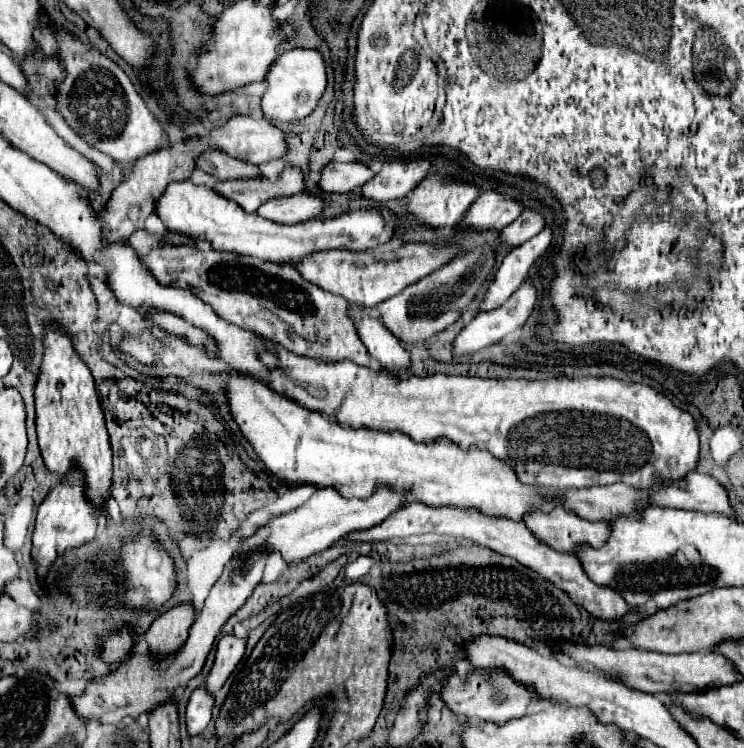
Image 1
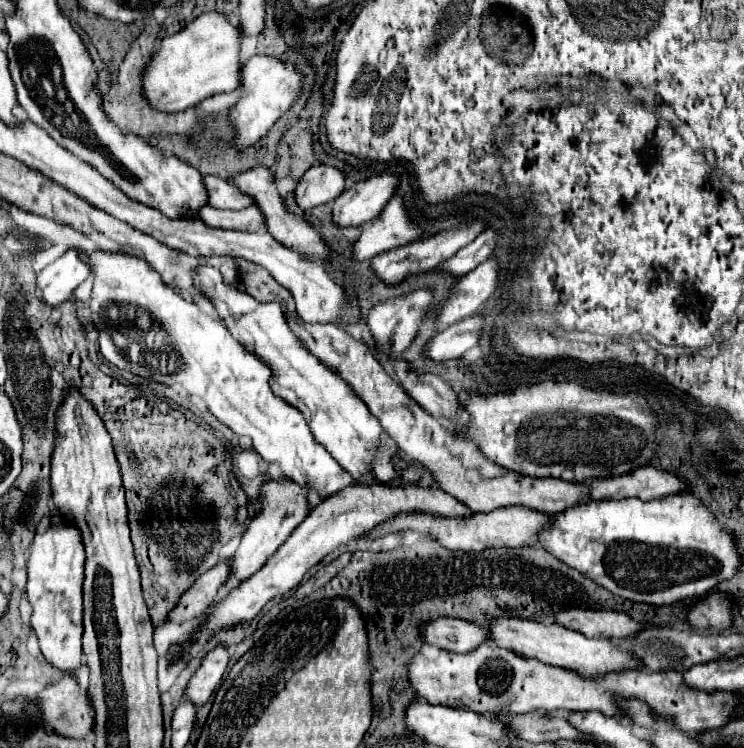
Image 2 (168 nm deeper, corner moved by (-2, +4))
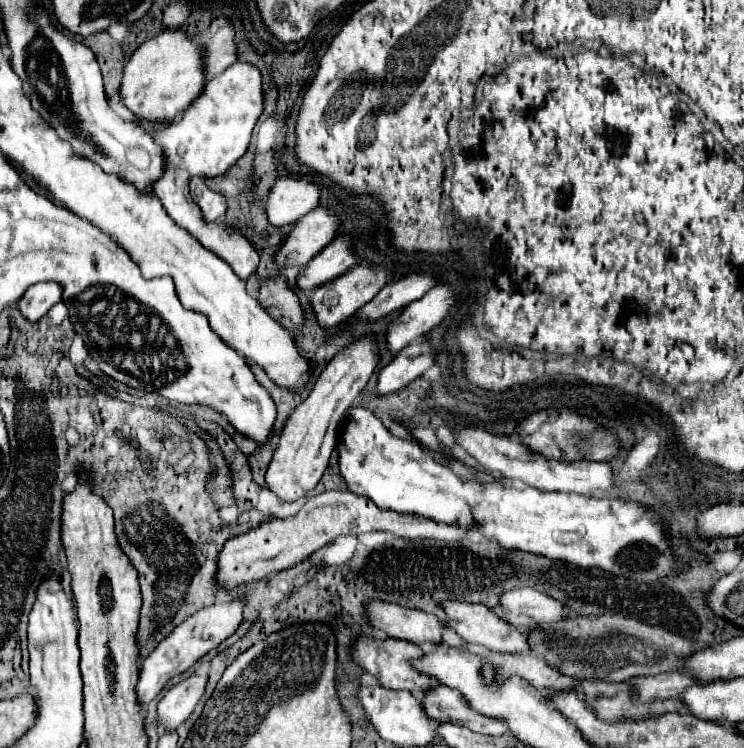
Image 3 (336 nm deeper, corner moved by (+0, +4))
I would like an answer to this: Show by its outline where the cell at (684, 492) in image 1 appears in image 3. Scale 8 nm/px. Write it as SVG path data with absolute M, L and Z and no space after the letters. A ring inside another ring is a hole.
M462 428L456 432L456 442L478 460L486 470L498 470L506 480L520 480L544 492L576 492L590 494L594 490L608 492L612 488L612 468L606 462L552 462L542 458L542 454L532 452L524 444L516 444L512 438L496 436L480 428Z

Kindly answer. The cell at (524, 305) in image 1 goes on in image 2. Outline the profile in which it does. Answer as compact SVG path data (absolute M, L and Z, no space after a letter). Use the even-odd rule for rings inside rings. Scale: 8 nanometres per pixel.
M474 314L462 322L444 328L430 340L426 356L436 362L460 358L464 352L478 346L482 338L482 328L484 328L484 316L480 314Z

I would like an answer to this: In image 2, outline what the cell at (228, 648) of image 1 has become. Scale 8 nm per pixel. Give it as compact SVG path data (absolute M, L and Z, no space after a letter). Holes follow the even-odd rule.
M218 644L212 652L208 652L202 660L202 666L196 670L196 674L190 678L190 684L186 688L184 698L194 702L194 706L200 706L208 702L212 692L222 680L222 674L226 672L230 654L224 644Z

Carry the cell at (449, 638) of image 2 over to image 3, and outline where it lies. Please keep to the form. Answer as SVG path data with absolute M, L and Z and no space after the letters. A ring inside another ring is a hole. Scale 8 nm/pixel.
M370 600L366 604L366 614L374 629L383 631L388 637L414 644L442 642L442 632L446 632L446 624L438 616L392 602Z

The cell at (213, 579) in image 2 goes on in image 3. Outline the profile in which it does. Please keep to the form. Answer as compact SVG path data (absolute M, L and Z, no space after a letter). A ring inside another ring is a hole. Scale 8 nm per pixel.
M324 492L314 498L308 498L300 514L278 520L266 520L254 530L230 538L218 558L218 578L222 578L222 586L240 586L256 582L258 578L270 576L278 570L286 570L304 558L308 558L318 548L330 544L336 536L360 536L366 532L390 532L402 538L438 538L438 540L454 540L466 538L468 530L462 526L428 522L428 518L418 518L414 514L398 514L394 510L378 508L370 498L358 496L352 492Z

